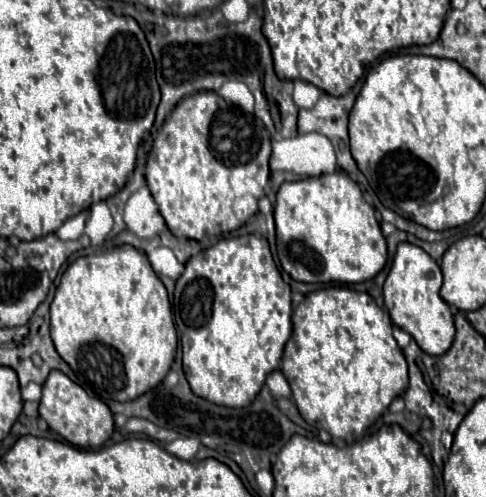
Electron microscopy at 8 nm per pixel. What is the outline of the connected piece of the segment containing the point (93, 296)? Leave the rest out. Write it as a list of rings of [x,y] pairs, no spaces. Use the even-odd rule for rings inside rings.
[[[120,245],[94,255],[78,257],[68,265],[50,303],[50,334],[60,357],[78,375],[78,385],[88,395],[102,401],[132,401],[162,383],[174,361],[178,345],[166,287],[152,271],[146,253],[132,245]]]

